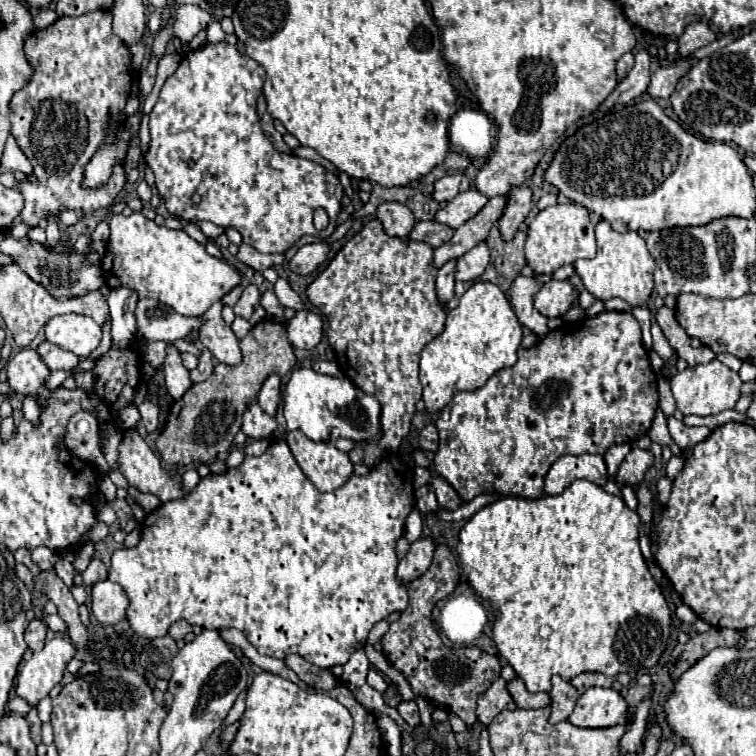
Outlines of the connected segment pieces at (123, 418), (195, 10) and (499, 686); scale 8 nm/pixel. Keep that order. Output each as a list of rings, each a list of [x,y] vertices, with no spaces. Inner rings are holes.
[[[128,406],[122,410],[120,414],[120,426],[124,428],[136,428],[140,422],[140,414],[138,414],[138,408],[136,406]]]
[[[180,6],[176,10],[174,16],[174,24],[172,24],[172,36],[178,38],[180,42],[190,42],[200,30],[204,30],[208,26],[208,20],[212,20],[212,16],[208,12],[204,12],[198,6]]]
[[[498,678],[492,682],[492,686],[486,692],[482,692],[478,696],[476,714],[478,714],[478,720],[484,726],[488,726],[496,714],[500,714],[502,710],[514,710],[514,708],[516,708],[516,704],[506,690],[506,680]]]

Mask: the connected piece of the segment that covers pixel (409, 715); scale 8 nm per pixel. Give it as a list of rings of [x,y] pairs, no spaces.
[[[410,700],[410,702],[400,702],[398,704],[398,712],[400,712],[400,716],[410,724],[410,726],[418,726],[420,724],[420,714],[418,714],[418,706],[416,706],[416,702],[414,700]]]

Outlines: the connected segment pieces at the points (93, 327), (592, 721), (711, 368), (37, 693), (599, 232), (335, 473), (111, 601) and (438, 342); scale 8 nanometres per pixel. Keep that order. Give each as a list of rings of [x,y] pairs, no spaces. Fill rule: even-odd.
[[[62,314],[48,320],[44,326],[46,340],[56,344],[58,348],[70,350],[76,356],[88,356],[102,338],[102,328],[88,316],[80,314]]]
[[[588,688],[568,720],[580,728],[626,726],[630,722],[628,702],[616,688]]]
[[[712,360],[710,364],[700,364],[694,368],[686,368],[684,372],[678,372],[672,380],[670,380],[670,388],[676,400],[678,410],[688,416],[710,416],[710,414],[718,414],[724,410],[732,410],[740,398],[740,388],[742,388],[742,380],[738,376],[738,372],[730,370],[728,366],[724,366],[720,360]]]
[[[60,636],[46,642],[40,652],[20,668],[16,680],[16,694],[24,698],[30,706],[36,706],[48,692],[62,680],[66,664],[72,660],[74,648]]]
[[[600,220],[596,226],[596,240],[598,240],[598,254],[592,260],[576,260],[574,270],[582,278],[584,288],[596,298],[596,300],[612,300],[622,298],[630,306],[642,306],[648,302],[654,282],[654,258],[650,256],[646,242],[638,236],[638,232],[616,232],[606,220]]]
[[[300,430],[288,432],[286,442],[302,472],[320,492],[332,492],[340,488],[352,474],[352,462],[348,454],[340,452],[328,442],[314,442]]]
[[[110,580],[94,584],[90,602],[92,614],[102,626],[114,626],[126,618],[128,594],[120,584],[114,584]]]
[[[476,282],[468,288],[468,292],[458,300],[458,306],[448,310],[446,328],[440,336],[436,336],[430,344],[424,346],[420,354],[420,382],[424,386],[424,404],[428,414],[438,414],[448,402],[452,402],[452,396],[456,392],[474,392],[476,388],[482,388],[490,376],[494,376],[498,370],[512,368],[516,364],[516,352],[520,348],[522,340],[522,326],[506,300],[504,292],[490,284],[490,282]]]

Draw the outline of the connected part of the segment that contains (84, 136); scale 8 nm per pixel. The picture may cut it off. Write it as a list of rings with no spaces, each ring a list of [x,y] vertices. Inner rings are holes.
[[[96,10],[96,12],[88,12],[88,14],[82,14],[82,16],[76,16],[76,18],[72,18],[72,16],[58,18],[52,26],[48,26],[48,28],[44,28],[44,30],[34,30],[34,32],[26,38],[26,42],[24,42],[24,52],[26,52],[28,60],[30,60],[32,66],[34,66],[34,78],[32,78],[32,82],[30,82],[26,88],[18,90],[18,92],[12,96],[12,100],[10,100],[9,119],[10,124],[12,124],[10,134],[16,138],[18,146],[22,148],[22,152],[24,152],[24,154],[28,156],[28,160],[32,162],[34,174],[32,174],[30,178],[26,178],[26,182],[22,182],[24,208],[20,213],[20,220],[16,220],[14,224],[24,222],[24,224],[28,224],[28,226],[38,226],[38,222],[40,222],[42,216],[46,216],[46,214],[58,214],[60,210],[66,210],[66,208],[70,208],[70,210],[82,210],[82,212],[94,212],[94,210],[112,206],[116,194],[118,194],[118,192],[124,188],[124,184],[126,184],[126,176],[124,176],[124,168],[122,168],[122,166],[116,166],[116,168],[114,168],[114,174],[112,174],[112,178],[110,178],[110,182],[108,182],[106,186],[98,188],[98,190],[84,190],[84,188],[80,186],[84,166],[88,164],[88,160],[92,158],[92,154],[96,152],[96,148],[98,148],[102,142],[108,142],[108,140],[110,140],[110,138],[106,136],[108,114],[110,114],[110,112],[120,112],[120,110],[124,108],[126,98],[130,96],[130,86],[132,86],[132,76],[130,76],[132,60],[130,60],[130,52],[128,52],[128,46],[112,32],[112,14],[110,14],[108,10]]]

